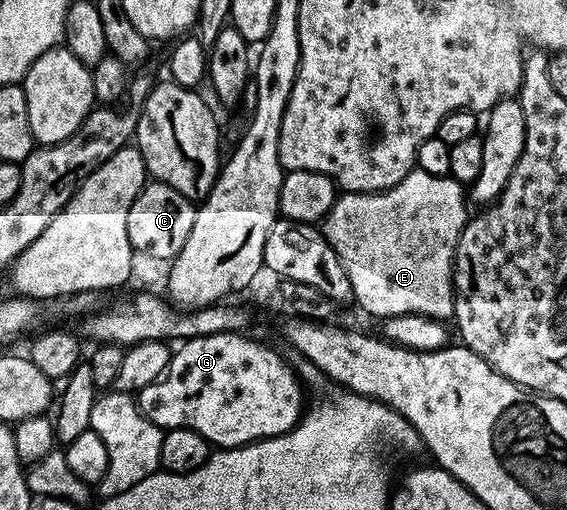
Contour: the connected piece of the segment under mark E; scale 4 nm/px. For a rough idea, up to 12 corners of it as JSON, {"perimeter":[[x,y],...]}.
{"perimeter":[[414,167],[323,222],[378,319],[453,315],[466,190]]}

